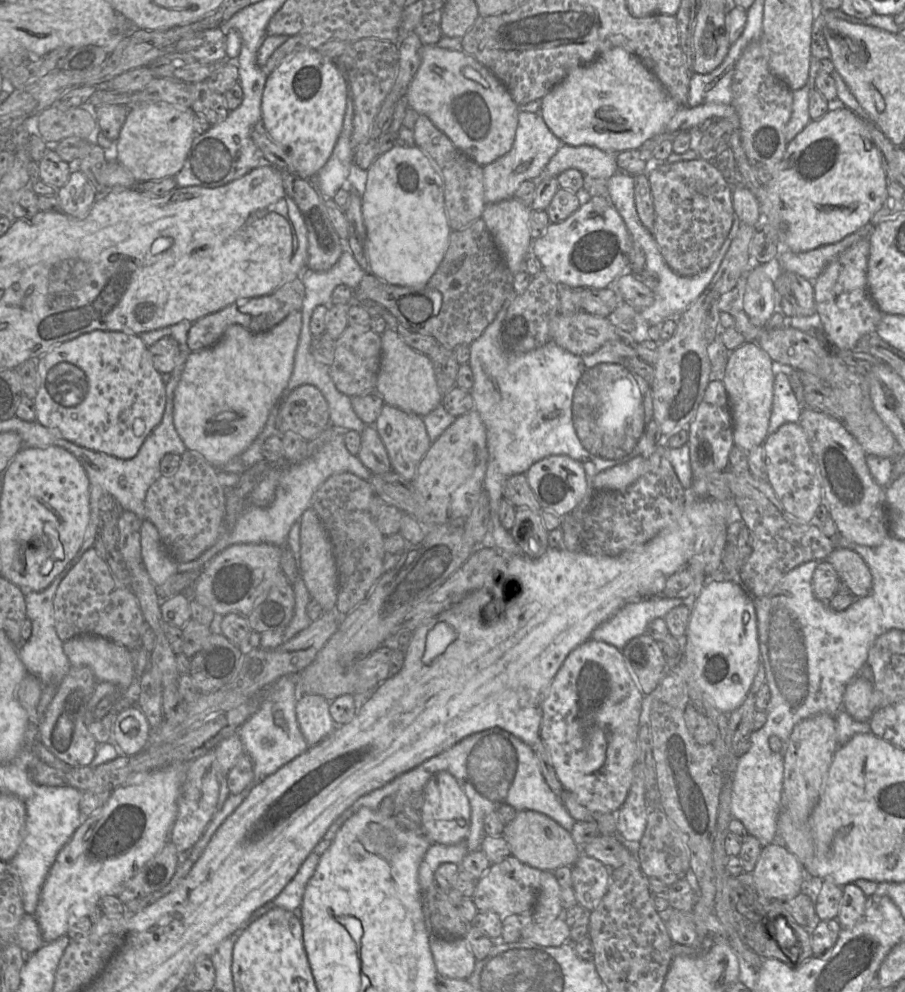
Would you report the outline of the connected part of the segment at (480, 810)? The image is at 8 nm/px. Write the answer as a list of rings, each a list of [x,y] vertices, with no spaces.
[[[493,727],[461,739],[443,752],[400,774],[384,786],[358,798],[330,825],[314,847],[313,852],[321,856],[330,847],[342,824],[360,808],[378,810],[379,804],[384,798],[397,792],[411,794],[414,791],[421,791],[430,777],[439,771],[451,773],[469,800],[472,824],[466,838],[469,852],[478,850],[486,836],[485,815],[490,811],[496,811],[502,804],[511,805],[517,811],[532,810],[545,814],[570,832],[576,822],[560,801],[559,796],[546,783],[533,749],[514,734],[502,728]]]

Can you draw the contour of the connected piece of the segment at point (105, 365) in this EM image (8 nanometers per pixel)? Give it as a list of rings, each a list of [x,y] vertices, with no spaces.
[[[93,330],[54,346],[41,357],[33,359],[37,360],[40,376],[39,389],[33,400],[36,409],[36,421],[43,426],[59,430],[65,439],[78,446],[103,452],[119,459],[131,459],[136,456],[145,439],[162,420],[166,405],[166,384],[162,380],[161,373],[153,365],[149,347],[139,335],[121,331]]]

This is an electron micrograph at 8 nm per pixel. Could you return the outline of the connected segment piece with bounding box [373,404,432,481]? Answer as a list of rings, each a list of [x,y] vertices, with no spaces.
[[[385,404],[373,426],[385,446],[392,471],[412,481],[419,463],[432,444],[422,417]]]

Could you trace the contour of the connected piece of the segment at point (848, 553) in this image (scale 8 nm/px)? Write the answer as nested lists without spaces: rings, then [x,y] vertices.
[[[837,547],[825,560],[829,561],[855,597],[864,597],[872,591],[871,571],[856,551]]]

